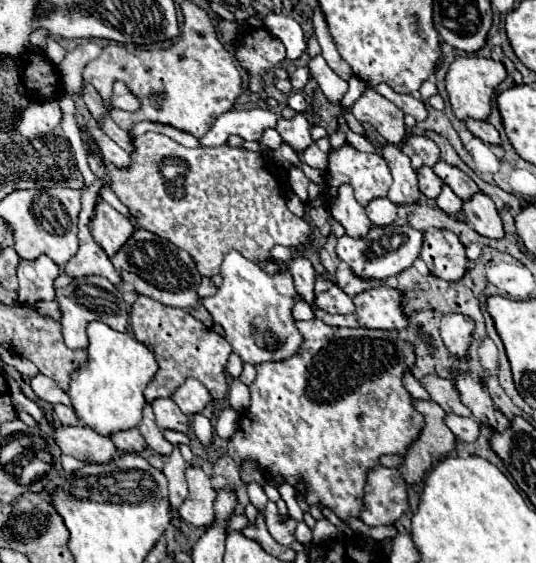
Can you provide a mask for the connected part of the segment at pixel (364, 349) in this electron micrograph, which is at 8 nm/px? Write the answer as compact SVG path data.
M312 318L312 320L304 320L304 322L296 322L298 332L304 338L304 344L300 346L300 352L296 352L296 356L290 356L288 360L272 360L272 362L264 362L256 366L256 380L250 384L250 396L252 396L252 404L248 408L248 414L240 420L240 428L236 430L236 434L230 438L228 442L228 454L236 460L236 464L240 466L242 460L252 458L258 468L266 474L266 478L276 486L274 476L282 474L290 484L296 484L298 478L304 478L308 490L306 490L306 500L308 504L314 506L328 506L338 518L350 518L350 516L358 516L360 508L362 508L362 496L364 496L364 478L366 478L366 470L376 466L380 456L384 454L398 454L402 456L406 452L406 448L418 438L422 426L424 426L424 418L420 412L414 410L412 406L412 398L406 392L406 388L402 386L402 374L406 370L412 368L414 364L414 352L408 346L408 342L404 340L404 336L398 330L370 330L370 328L336 328L336 326L328 326L324 324L320 318Z

